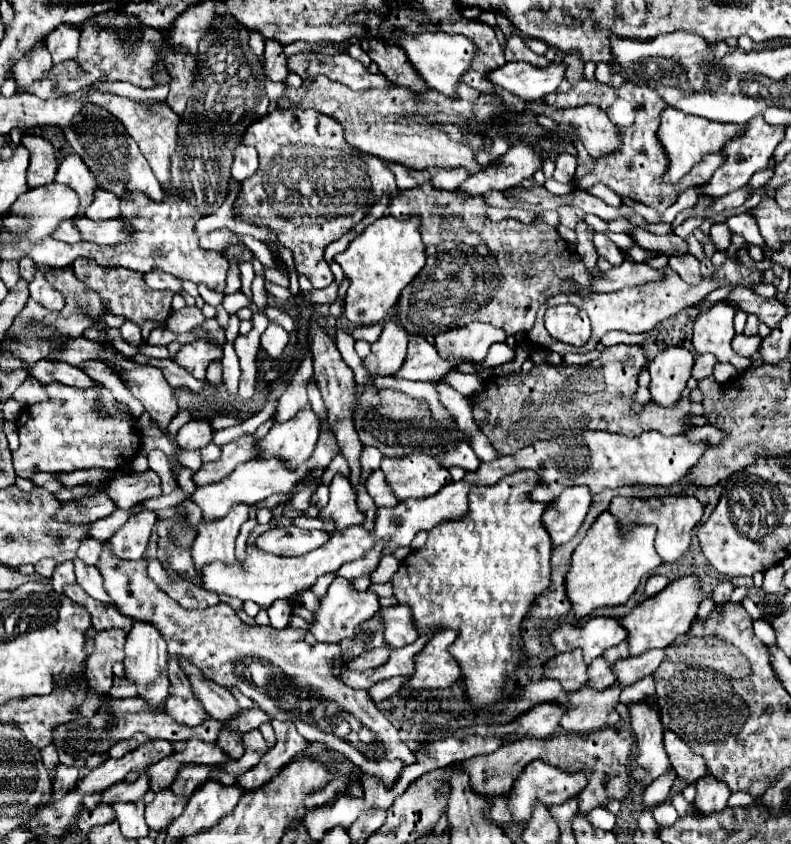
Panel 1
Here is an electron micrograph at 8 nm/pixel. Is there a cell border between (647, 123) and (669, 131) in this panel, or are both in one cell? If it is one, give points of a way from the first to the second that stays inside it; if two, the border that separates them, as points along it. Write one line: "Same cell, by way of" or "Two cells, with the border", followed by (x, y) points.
Two cells, with the border (669, 105), (662, 112), (661, 124), (659, 130), (657, 131), (659, 143), (662, 143), (663, 151), (666, 151), (667, 154), (667, 171)

